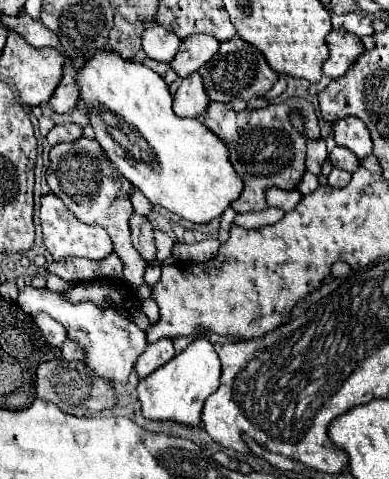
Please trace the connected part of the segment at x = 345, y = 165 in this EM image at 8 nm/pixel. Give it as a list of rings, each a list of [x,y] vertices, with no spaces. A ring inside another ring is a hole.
[[[336,146],[336,148],[330,152],[330,162],[332,162],[332,166],[342,168],[342,170],[346,170],[346,172],[354,172],[354,170],[358,168],[358,164],[360,164],[360,160],[358,160],[350,150],[346,150],[346,148],[342,148],[342,146]]]

